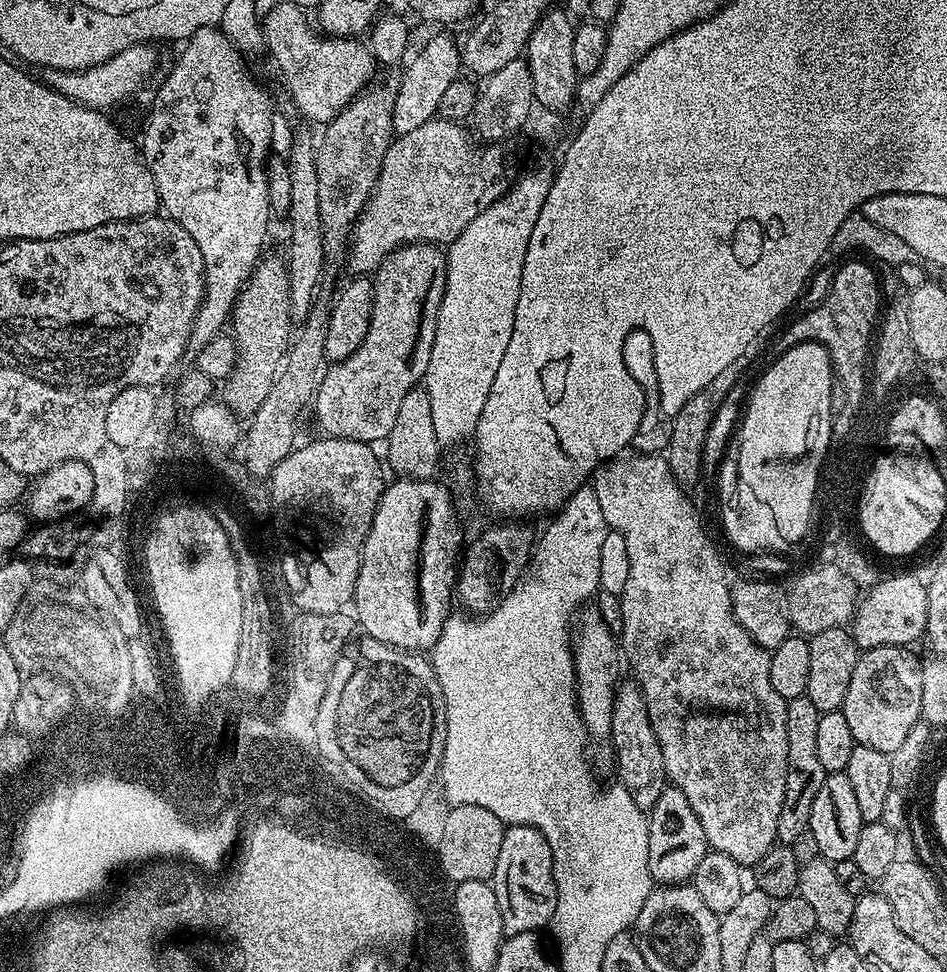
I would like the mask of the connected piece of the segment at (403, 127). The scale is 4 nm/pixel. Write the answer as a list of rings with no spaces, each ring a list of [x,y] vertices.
[[[446,34],[432,37],[413,58],[403,78],[397,85],[392,129],[397,134],[409,133],[424,125],[438,114],[438,105],[451,82],[459,79],[462,72],[462,52],[458,44]]]

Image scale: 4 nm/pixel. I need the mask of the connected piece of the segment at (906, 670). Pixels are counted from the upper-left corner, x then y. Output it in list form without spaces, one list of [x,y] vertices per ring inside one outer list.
[[[887,644],[861,651],[842,709],[856,743],[890,754],[898,750],[898,746],[902,746],[906,734],[910,734],[912,727],[921,720],[921,657],[917,653],[915,656],[912,651],[911,647],[899,644]]]

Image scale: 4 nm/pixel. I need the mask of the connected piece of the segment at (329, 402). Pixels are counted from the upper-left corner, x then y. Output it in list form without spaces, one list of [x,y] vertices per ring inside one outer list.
[[[427,242],[404,244],[402,247],[394,249],[380,263],[380,267],[376,269],[372,280],[372,285],[374,286],[374,314],[370,318],[370,330],[366,334],[366,342],[362,342],[362,346],[358,346],[358,350],[354,350],[354,354],[350,358],[333,363],[329,367],[315,396],[316,420],[320,423],[320,428],[324,431],[321,433],[325,437],[336,436],[339,440],[357,440],[363,444],[371,445],[375,445],[377,443],[376,440],[380,440],[380,442],[387,441],[390,430],[394,430],[394,418],[398,418],[398,406],[402,403],[402,398],[406,398],[406,394],[410,394],[410,390],[423,381],[426,370],[430,366],[430,350],[434,350],[434,330],[438,322],[438,310],[446,290],[447,265],[448,261],[445,253],[437,245]]]

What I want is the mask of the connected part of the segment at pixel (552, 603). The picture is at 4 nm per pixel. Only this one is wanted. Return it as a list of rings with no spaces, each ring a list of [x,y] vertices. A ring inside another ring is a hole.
[[[590,486],[579,488],[549,520],[552,521],[549,522],[548,529],[542,534],[540,532],[535,541],[526,575],[516,587],[507,593],[491,611],[480,615],[449,615],[448,621],[442,626],[442,634],[438,638],[438,642],[430,649],[432,669],[435,670],[438,682],[442,686],[442,694],[446,702],[446,738],[444,739],[444,756],[440,759],[438,784],[442,789],[443,799],[449,805],[482,806],[484,809],[490,810],[490,814],[494,814],[494,818],[498,818],[505,826],[513,824],[530,826],[538,829],[544,835],[552,851],[557,906],[574,906],[574,922],[584,922],[584,938],[590,938],[590,954],[606,954],[606,946],[610,946],[611,940],[618,938],[618,934],[628,932],[635,925],[638,910],[642,910],[642,902],[646,902],[646,898],[652,893],[654,887],[654,881],[650,874],[648,816],[645,809],[634,806],[634,798],[630,798],[630,794],[626,794],[626,790],[621,784],[612,782],[609,788],[603,788],[596,781],[596,776],[592,773],[591,766],[588,765],[587,752],[588,743],[590,743],[588,727],[585,726],[584,719],[580,717],[576,698],[576,667],[572,657],[573,633],[570,629],[573,627],[574,617],[585,607],[583,604],[592,595],[597,595],[600,587],[598,566],[600,565],[602,541],[606,539],[606,534],[610,531],[606,517],[602,515],[602,506],[598,503],[598,494],[594,494],[594,490]]]

